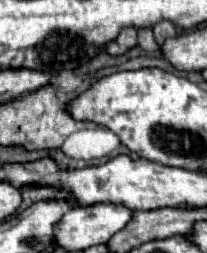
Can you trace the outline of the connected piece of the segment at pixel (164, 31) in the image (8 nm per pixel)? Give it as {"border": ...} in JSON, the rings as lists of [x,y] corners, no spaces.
{"border":[[[161,20],[161,22],[157,22],[157,24],[153,26],[153,32],[155,32],[155,40],[157,40],[157,44],[163,44],[165,38],[177,34],[175,26],[173,26],[169,20]]]}

